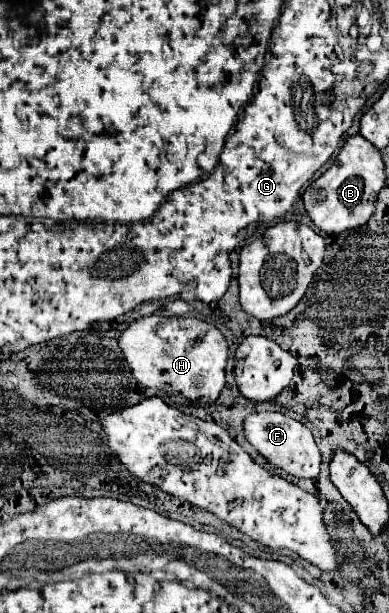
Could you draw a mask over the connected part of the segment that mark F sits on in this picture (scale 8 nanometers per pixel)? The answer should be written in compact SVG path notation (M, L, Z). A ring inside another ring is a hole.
M253 412L245 420L245 436L253 444L253 448L265 456L275 466L283 468L287 474L297 478L315 478L321 472L321 452L313 440L311 430L281 412Z

